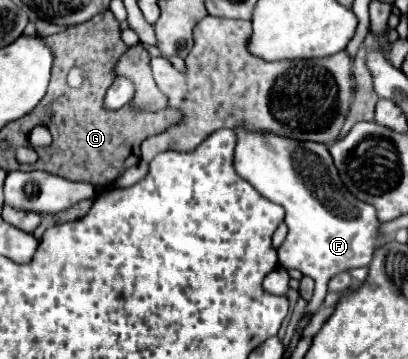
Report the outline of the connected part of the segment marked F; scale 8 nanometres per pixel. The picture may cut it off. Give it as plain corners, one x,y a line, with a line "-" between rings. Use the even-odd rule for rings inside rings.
236,128
236,134
238,134
236,156
234,156
236,172
244,176
264,198
284,206
288,236
284,244
278,248
278,260
280,260
280,266
284,266
286,270
296,268
306,276
314,278
316,288
314,288
312,300
308,302
306,312
316,312
324,302
324,296
328,292
328,282
332,276
352,268
368,266
376,250
380,250
388,242
386,238
380,236
380,220
376,218
376,208
356,200
346,188
342,188
344,184
340,182
338,172
332,164
332,156
324,144
296,142
296,140
270,136
270,134
250,134
242,128

